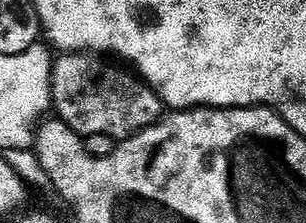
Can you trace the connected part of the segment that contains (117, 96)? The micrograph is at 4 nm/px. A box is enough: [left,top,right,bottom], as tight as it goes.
[51,53,166,141]

